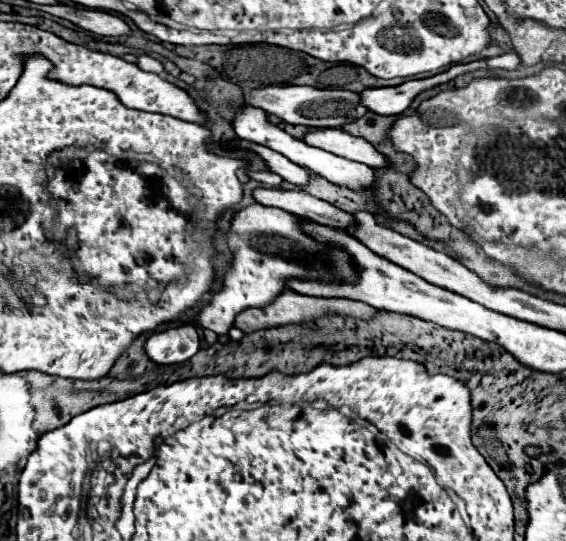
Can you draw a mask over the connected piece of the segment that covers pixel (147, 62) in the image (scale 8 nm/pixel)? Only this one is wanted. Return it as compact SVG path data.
M142 54L140 60L138 60L138 66L140 66L142 70L154 72L154 74L162 74L162 70L164 70L164 66L160 64L160 60L156 60L156 58L150 56L150 54Z

